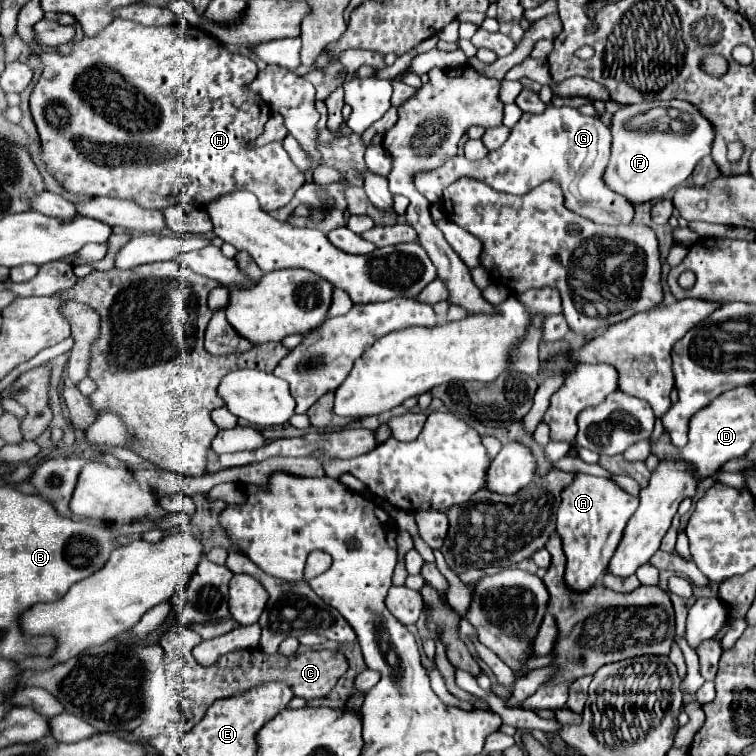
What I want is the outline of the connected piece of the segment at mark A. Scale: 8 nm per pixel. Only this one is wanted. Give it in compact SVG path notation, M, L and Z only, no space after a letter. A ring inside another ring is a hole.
M578 473L572 485L562 491L562 503L558 509L556 533L562 539L566 553L566 585L574 591L586 591L604 575L630 515L638 507L638 497L620 489L614 481L594 475Z

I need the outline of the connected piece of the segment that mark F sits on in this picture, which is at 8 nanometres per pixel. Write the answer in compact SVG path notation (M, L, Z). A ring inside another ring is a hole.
M660 101L660 105L678 107L678 111L688 111L692 129L688 133L658 133L658 131L636 131L628 129L628 119L636 113L642 113L640 105L628 105L616 111L610 121L612 131L612 153L608 167L604 171L604 183L610 191L626 197L632 205L648 203L652 199L666 197L672 189L684 183L694 171L696 163L710 153L714 141L712 125L686 101Z

